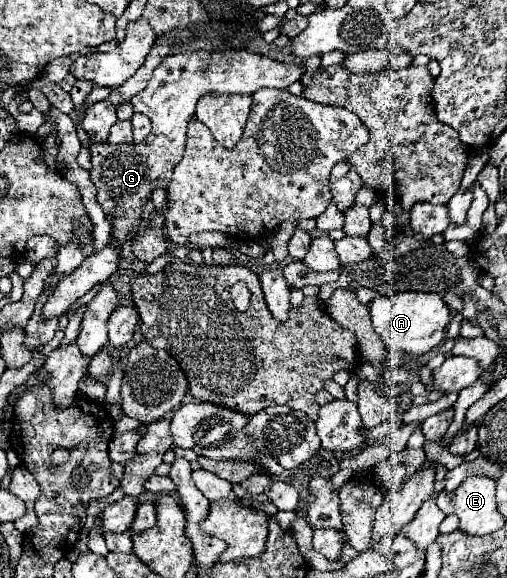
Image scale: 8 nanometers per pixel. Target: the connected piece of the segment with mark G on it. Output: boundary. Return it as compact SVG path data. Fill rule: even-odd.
M226 50L226 52L186 52L168 56L156 70L148 86L131 99L135 113L143 113L152 120L152 132L140 144L110 144L90 140L92 170L90 180L96 186L96 200L106 216L112 216L112 238L96 254L88 256L72 274L60 278L54 294L44 304L44 316L62 316L80 296L94 286L106 282L118 270L122 246L140 230L146 200L156 188L168 188L174 166L182 160L186 146L186 128L194 118L196 102L204 94L254 94L258 88L288 88L304 76L306 68L300 64L282 64L268 56Z

